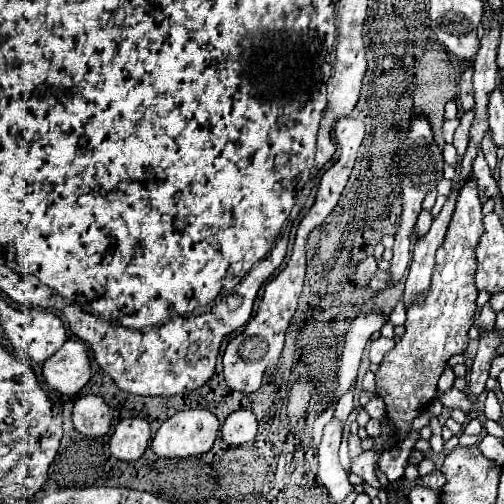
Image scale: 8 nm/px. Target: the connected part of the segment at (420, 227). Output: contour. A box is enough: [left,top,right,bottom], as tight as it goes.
[417,210,433,236]

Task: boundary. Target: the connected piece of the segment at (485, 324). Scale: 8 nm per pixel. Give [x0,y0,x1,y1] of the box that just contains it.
[476,303,496,330]

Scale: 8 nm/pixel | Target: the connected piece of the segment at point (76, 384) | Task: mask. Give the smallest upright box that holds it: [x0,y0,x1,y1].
[43,340,91,396]

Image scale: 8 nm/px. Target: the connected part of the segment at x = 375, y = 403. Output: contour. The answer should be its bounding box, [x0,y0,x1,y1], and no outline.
[365,398,385,420]

